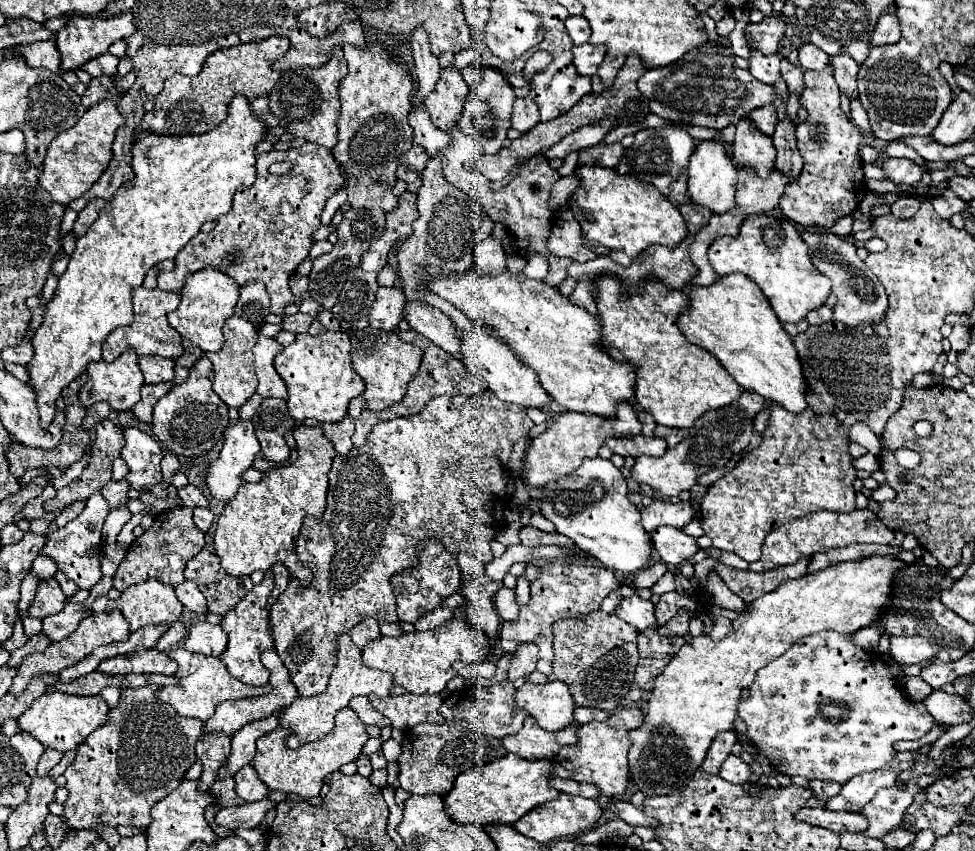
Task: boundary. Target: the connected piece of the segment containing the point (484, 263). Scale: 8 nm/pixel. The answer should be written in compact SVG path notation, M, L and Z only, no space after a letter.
M485 238L483 242L479 242L475 246L473 266L483 270L483 274L505 272L507 270L507 260L505 260L505 252L503 252L501 242L493 240L493 238Z

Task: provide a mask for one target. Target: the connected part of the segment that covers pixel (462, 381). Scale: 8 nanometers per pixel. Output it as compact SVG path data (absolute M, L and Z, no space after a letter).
M409 328L407 332L397 332L399 340L403 342L411 342L415 346L419 346L423 350L423 360L421 360L421 368L419 372L415 374L415 378L409 382L409 390L405 394L405 398L397 404L393 404L391 408L385 408L381 412L361 412L361 416L355 420L355 434L353 434L353 444L359 448L365 444L367 436L371 434L371 428L377 424L377 422L383 422L383 420L389 420L389 418L397 418L397 416L411 416L411 414L417 414L423 410L423 406L427 402L431 402L435 396L441 396L441 394L475 394L475 392L481 392L483 390L483 382L479 376L473 376L467 368L461 368L461 362L453 356L449 356L449 352L441 350L437 344L433 344L431 340L427 340L425 336L421 336L419 332L415 332L413 328Z

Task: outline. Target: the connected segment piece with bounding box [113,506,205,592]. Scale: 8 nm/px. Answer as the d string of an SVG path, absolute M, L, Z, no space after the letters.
M177 506L173 510L163 510L163 512L155 514L153 526L149 530L145 530L143 536L135 538L135 542L127 548L127 554L113 576L113 586L123 592L133 584L145 582L147 578L155 578L155 580L171 584L175 588L175 584L181 584L185 580L185 576L183 576L185 564L197 552L201 552L203 546L205 546L205 534L193 524L191 508Z

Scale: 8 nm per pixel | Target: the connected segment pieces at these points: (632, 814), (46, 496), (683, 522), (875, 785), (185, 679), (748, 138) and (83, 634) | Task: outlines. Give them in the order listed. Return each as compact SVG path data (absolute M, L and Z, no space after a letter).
M619 800L619 802L617 802L617 808L619 808L619 816L621 816L627 824L631 824L631 826L649 826L649 828L659 828L659 826L661 826L661 824L657 824L655 818L651 818L651 816L647 816L645 812L637 810L631 802Z
M53 488L53 493L43 493L42 496L37 497L34 501L28 502L23 508L22 512L27 520L44 518L46 512L43 509L43 504L56 496L56 490Z
M653 502L641 508L641 522L647 532L655 532L659 526L683 528L693 520L693 508L689 502Z
M899 752L893 758L893 764L887 764L885 768L877 772L865 772L861 776L853 776L841 792L831 798L825 808L829 810L847 810L847 812L861 812L865 804L881 790L891 788L899 776L899 772L909 770L913 766L913 760L917 760L919 752Z
M173 648L171 650L171 658L179 662L179 672L177 672L177 684L175 686L161 686L155 694L161 702L171 704L175 708L177 714L181 716L191 716L191 718L199 718L199 720L209 720L215 712L215 706L223 700L239 700L239 698L253 698L253 696L263 696L271 692L271 686L249 686L239 682L237 678L233 678L227 672L227 666L221 664L219 658L213 656L205 656L205 654L197 654L185 648Z
M743 118L737 124L737 134L735 134L735 142L731 144L731 150L737 166L753 170L759 178L771 176L775 168L777 150L773 146L773 140L757 132L757 128L753 128L749 118Z
M117 610L113 612L103 612L103 614L89 614L87 618L81 620L79 628L63 638L61 642L53 642L45 652L41 654L33 654L33 656L27 656L19 666L17 666L17 676L13 680L13 686L11 686L11 694L19 694L33 676L39 676L39 674L57 674L59 670L63 668L69 668L73 664L77 664L81 658L89 656L95 648L103 646L103 644L109 644L109 642L121 642L121 640L127 640L129 638L129 624L125 620L125 616Z

